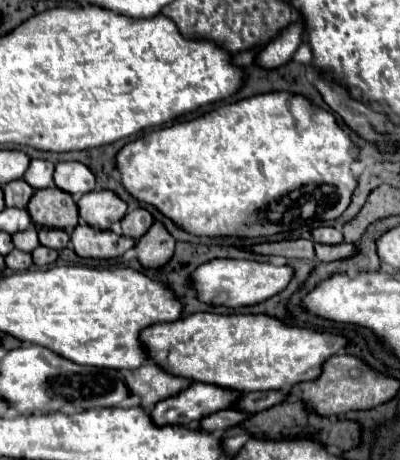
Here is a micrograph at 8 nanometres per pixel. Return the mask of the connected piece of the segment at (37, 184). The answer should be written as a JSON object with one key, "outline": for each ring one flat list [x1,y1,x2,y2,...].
{"outline":[[31,160,23,180,33,188,33,190,43,190,53,186,53,170,55,164,45,162,45,160]]}

